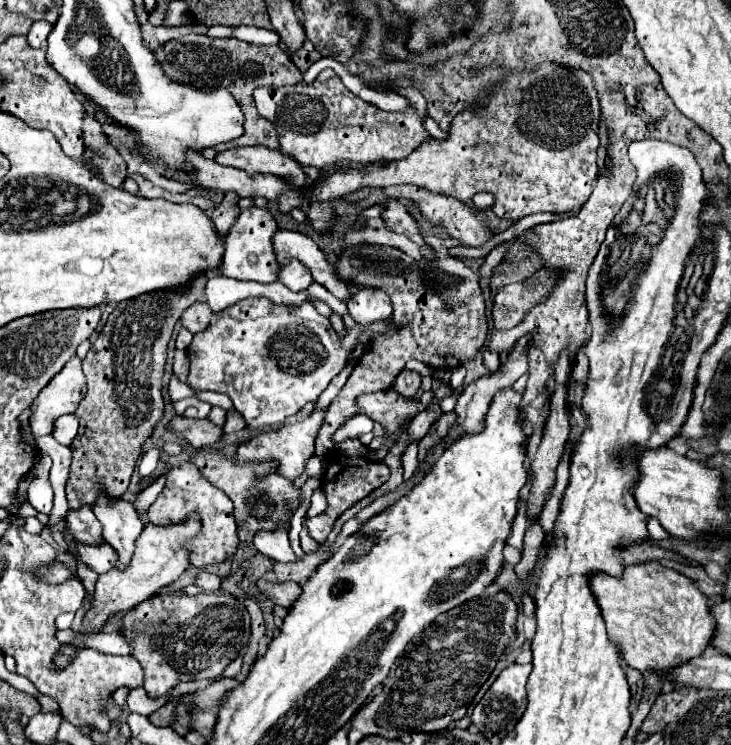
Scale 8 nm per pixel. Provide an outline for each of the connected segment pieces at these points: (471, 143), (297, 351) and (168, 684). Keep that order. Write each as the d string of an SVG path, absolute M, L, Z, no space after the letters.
M543 64L531 74L509 74L507 80L491 92L489 104L485 108L479 108L475 112L461 112L451 122L447 134L449 136L445 140L427 138L403 160L327 172L313 184L305 184L301 188L301 194L315 194L319 202L327 202L365 186L385 188L393 184L415 184L469 204L475 194L489 192L495 196L495 202L491 206L491 212L495 216L519 220L537 212L569 214L583 208L599 176L599 100L593 88L593 80L587 72L565 72L565 68L557 68L555 64Z
M267 298L241 300L239 304L213 314L211 324L193 336L187 348L187 356L191 360L187 384L199 392L213 390L227 394L251 430L279 426L285 422L285 418L297 414L307 402L319 400L329 382L345 368L345 358L355 348L361 332L361 326L347 330L345 342L341 342L331 328L331 322L317 312L311 300L305 300L299 306L283 306Z
M181 590L155 594L121 618L121 636L143 664L145 692L159 698L187 680L213 680L243 652L251 636L251 616L231 594L187 596Z

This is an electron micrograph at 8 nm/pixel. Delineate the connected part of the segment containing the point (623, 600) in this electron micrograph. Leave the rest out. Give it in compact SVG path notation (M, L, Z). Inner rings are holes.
M653 560L625 566L621 578L595 572L589 576L589 584L607 624L609 640L619 648L621 658L645 678L645 696L639 702L639 710L631 716L631 726L639 728L663 688L663 680L657 674L701 656L707 648L715 626L709 614L709 598L691 578Z

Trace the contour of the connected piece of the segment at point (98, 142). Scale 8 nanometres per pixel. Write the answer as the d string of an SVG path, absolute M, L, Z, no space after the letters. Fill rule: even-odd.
M87 116L83 128L85 128L83 130L85 144L89 142L87 152L91 152L91 156L95 156L95 164L99 164L101 178L113 188L123 188L123 182L127 178L127 164L125 164L123 156L119 154L117 148L113 148L107 142L107 136L103 134L103 130L95 122L95 118Z

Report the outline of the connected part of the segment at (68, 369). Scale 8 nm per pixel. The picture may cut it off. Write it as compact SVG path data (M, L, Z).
M75 356L65 364L63 372L59 372L55 380L51 380L47 388L43 388L43 392L39 392L39 396L31 404L29 426L35 438L51 434L53 424L59 416L73 414L85 390L87 382L81 372L81 360Z

